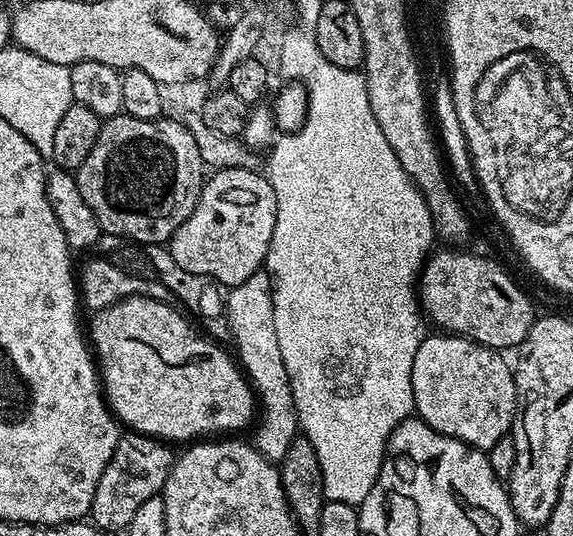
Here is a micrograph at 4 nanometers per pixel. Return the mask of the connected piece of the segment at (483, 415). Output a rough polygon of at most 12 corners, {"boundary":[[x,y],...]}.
{"boundary":[[458,334],[414,356],[415,413],[487,452],[517,421],[503,353]]}

